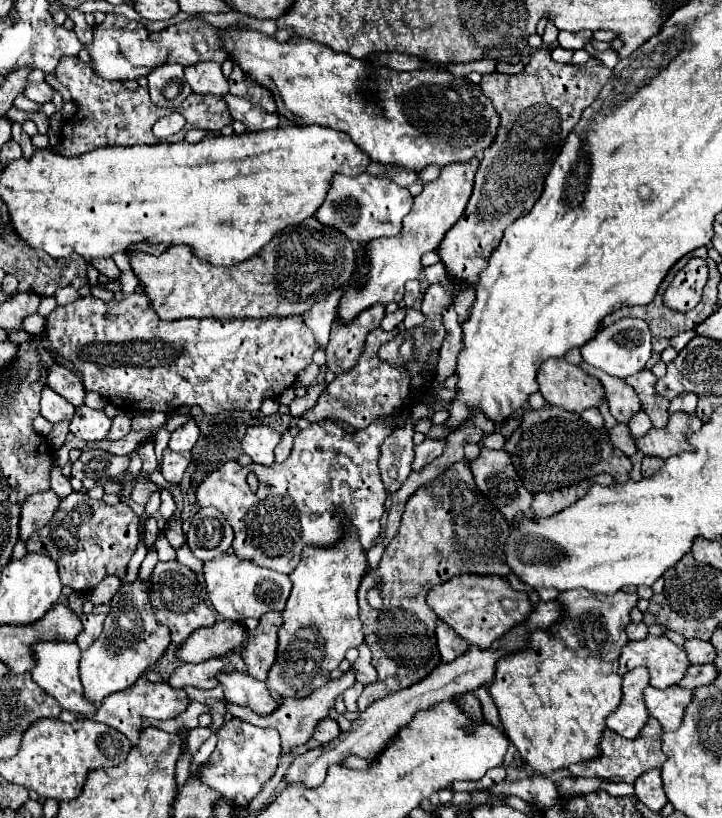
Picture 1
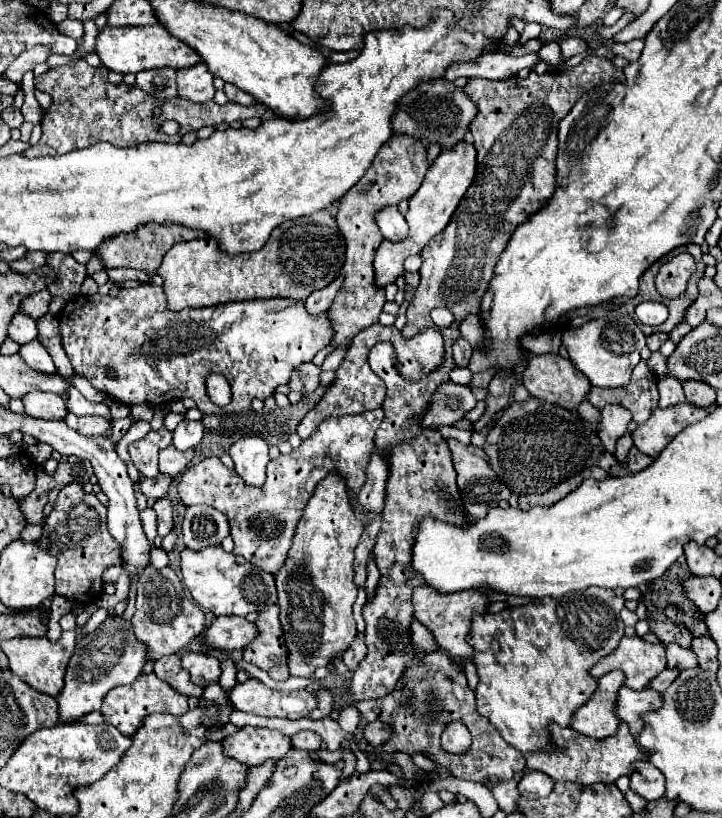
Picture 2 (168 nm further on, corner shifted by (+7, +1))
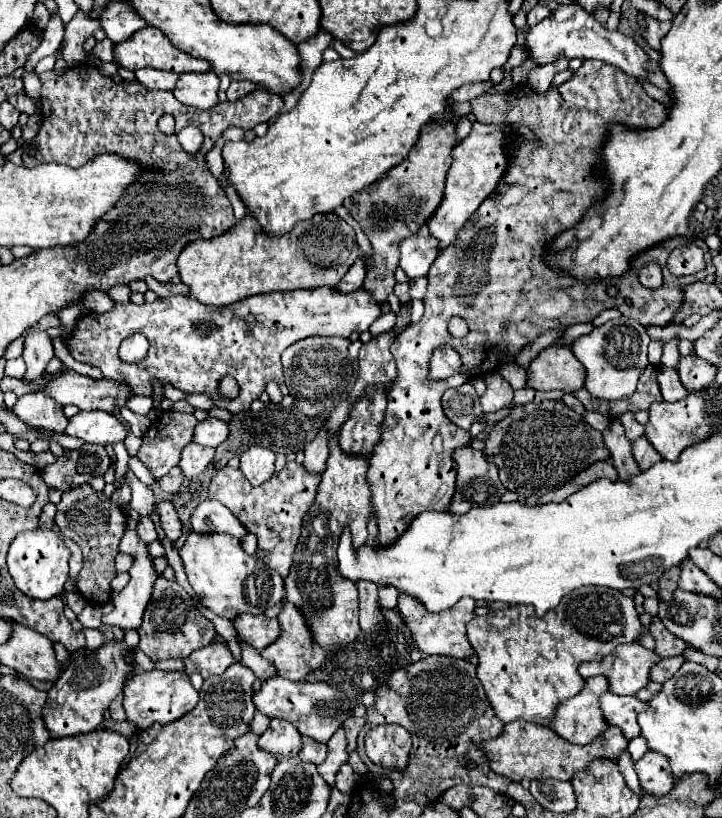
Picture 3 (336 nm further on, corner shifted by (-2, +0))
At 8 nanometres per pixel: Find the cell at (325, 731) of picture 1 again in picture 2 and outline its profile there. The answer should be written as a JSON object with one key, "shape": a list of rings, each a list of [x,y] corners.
{"shape":[[[300,731],[292,737],[292,745],[294,749],[304,749],[304,751],[314,751],[314,749],[320,749],[322,745],[322,739],[318,733],[314,731]]]}

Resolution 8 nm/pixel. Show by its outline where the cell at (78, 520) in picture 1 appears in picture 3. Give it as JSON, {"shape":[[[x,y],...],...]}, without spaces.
{"shape":[[[83,484],[63,492],[61,502],[57,504],[55,524],[63,536],[73,540],[83,550],[83,570],[77,576],[77,588],[81,596],[89,602],[105,604],[111,596],[111,580],[117,574],[115,556],[119,554],[119,542],[127,528],[127,516],[123,514],[121,506],[113,504],[103,492],[95,492],[89,484]]]}

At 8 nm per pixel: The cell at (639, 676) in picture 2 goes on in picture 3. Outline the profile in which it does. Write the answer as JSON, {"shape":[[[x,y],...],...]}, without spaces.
{"shape":[[[637,642],[617,646],[609,656],[599,662],[581,662],[579,674],[583,678],[603,674],[609,680],[609,692],[635,694],[649,682],[649,668],[659,662],[653,650]]]}

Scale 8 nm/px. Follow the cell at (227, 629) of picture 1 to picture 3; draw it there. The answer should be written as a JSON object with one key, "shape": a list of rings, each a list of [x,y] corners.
{"shape":[[[243,614],[233,622],[233,626],[235,626],[237,634],[241,636],[241,640],[251,644],[257,650],[267,648],[281,634],[281,626],[279,626],[277,618],[267,618],[265,614],[259,614],[259,616]]]}

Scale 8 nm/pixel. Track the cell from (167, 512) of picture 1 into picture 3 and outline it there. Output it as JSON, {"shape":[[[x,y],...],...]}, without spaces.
{"shape":[[[161,500],[161,502],[157,504],[157,508],[159,508],[161,528],[163,528],[165,536],[175,542],[175,540],[183,534],[183,530],[181,530],[183,526],[181,526],[181,520],[179,520],[179,516],[177,516],[175,506],[173,506],[169,500]]]}

